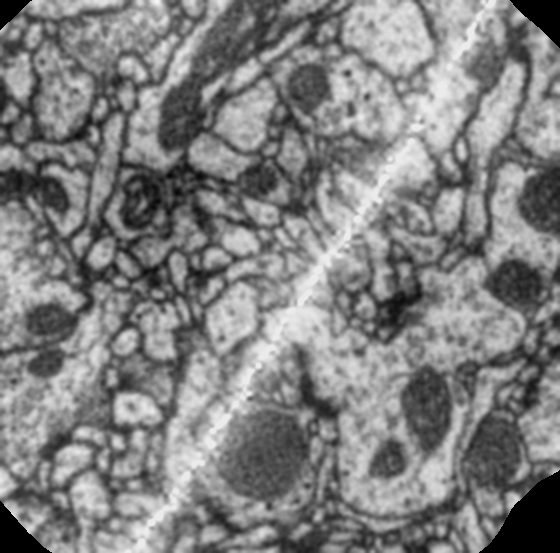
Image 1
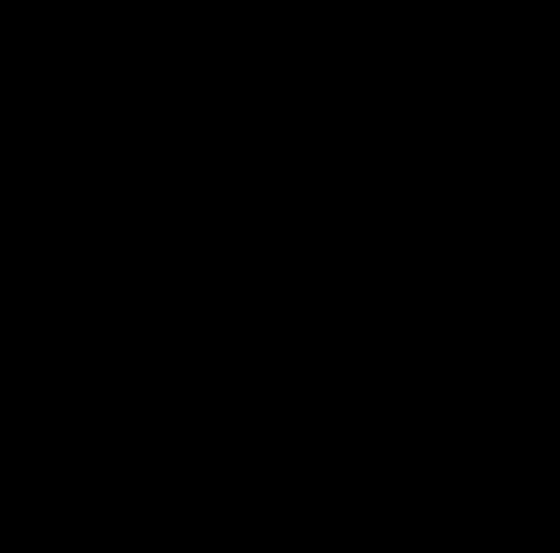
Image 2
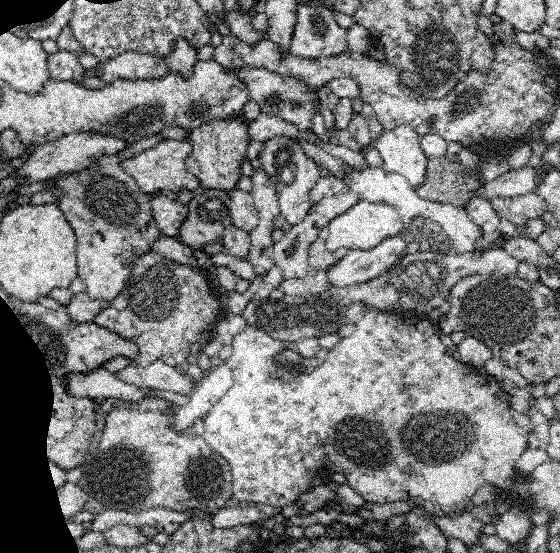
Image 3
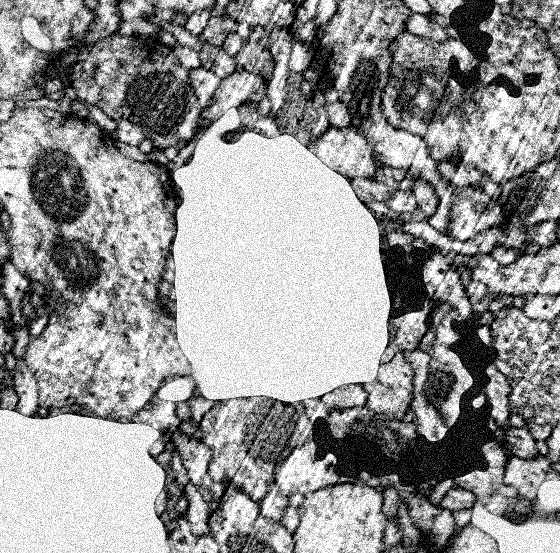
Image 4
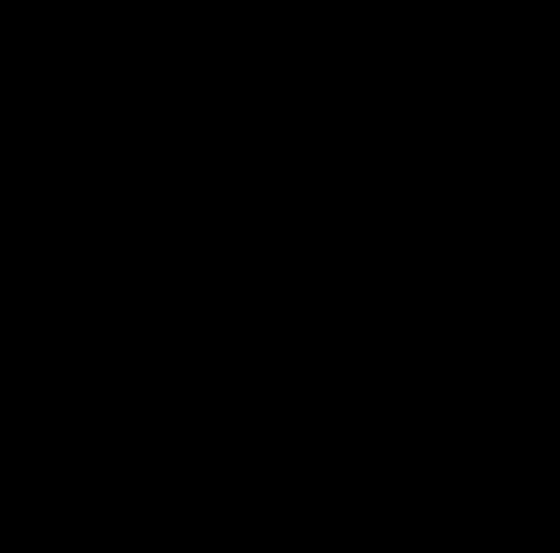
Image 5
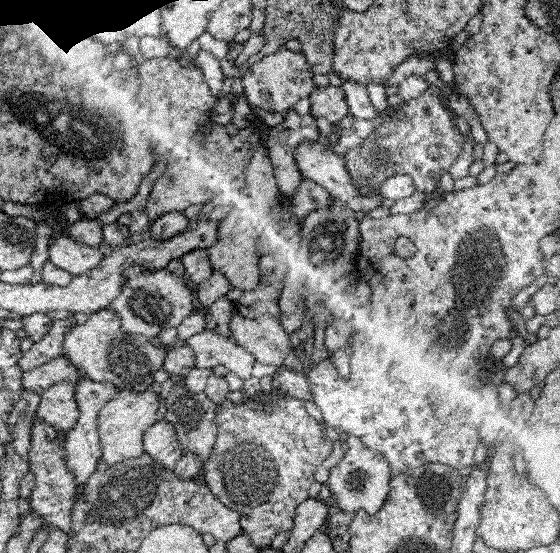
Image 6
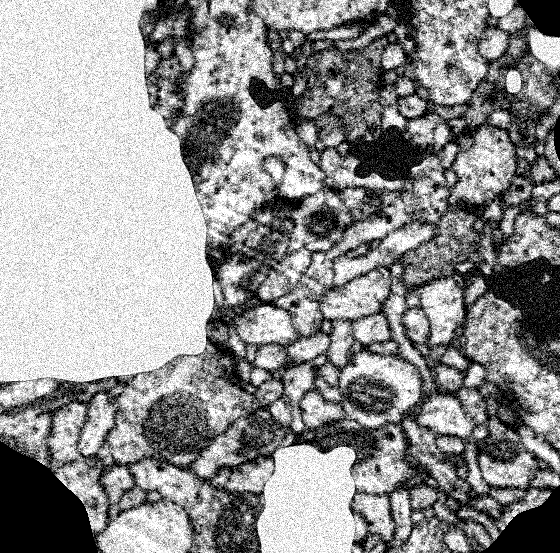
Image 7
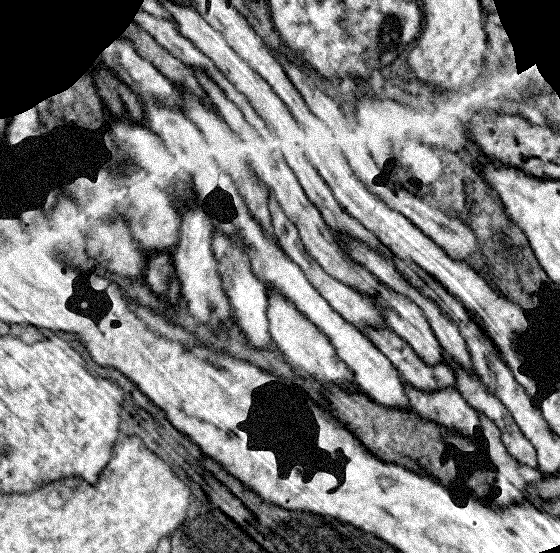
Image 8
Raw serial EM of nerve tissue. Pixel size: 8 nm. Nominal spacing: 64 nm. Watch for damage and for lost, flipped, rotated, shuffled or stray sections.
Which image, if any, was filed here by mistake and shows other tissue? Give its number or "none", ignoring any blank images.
8

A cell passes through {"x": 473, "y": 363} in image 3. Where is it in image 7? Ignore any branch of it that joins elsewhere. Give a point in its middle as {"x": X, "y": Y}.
{"x": 331, "y": 133}

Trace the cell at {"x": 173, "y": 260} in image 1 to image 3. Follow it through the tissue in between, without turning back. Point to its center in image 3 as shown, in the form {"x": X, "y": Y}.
{"x": 288, "y": 98}

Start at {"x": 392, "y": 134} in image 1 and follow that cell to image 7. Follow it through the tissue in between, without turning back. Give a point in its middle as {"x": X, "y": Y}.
{"x": 232, "y": 545}

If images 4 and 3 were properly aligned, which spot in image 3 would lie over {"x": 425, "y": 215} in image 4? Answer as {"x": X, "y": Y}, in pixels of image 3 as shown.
{"x": 327, "y": 89}

